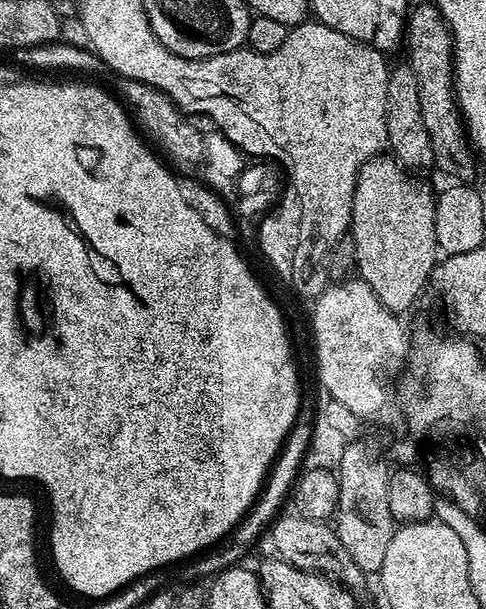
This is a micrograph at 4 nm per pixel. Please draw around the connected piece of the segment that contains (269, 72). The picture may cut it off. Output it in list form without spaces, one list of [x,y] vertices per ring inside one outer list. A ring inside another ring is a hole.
[[[305,20],[299,26],[289,29],[288,38],[278,48],[278,52],[259,54],[247,48],[231,50],[218,56],[202,58],[202,64],[186,64],[186,80],[202,80],[202,116],[212,118],[216,127],[245,155],[257,154],[260,160],[277,160],[286,170],[287,181],[296,178],[295,186],[300,186],[300,194],[304,194],[304,210],[312,214],[312,222],[316,222],[316,238],[340,238],[349,233],[352,225],[352,201],[354,188],[358,180],[358,172],[374,157],[377,157],[387,147],[386,132],[386,88],[388,87],[388,72],[390,62],[385,55],[365,42],[355,42],[350,36],[338,32],[329,26],[315,20]]]

